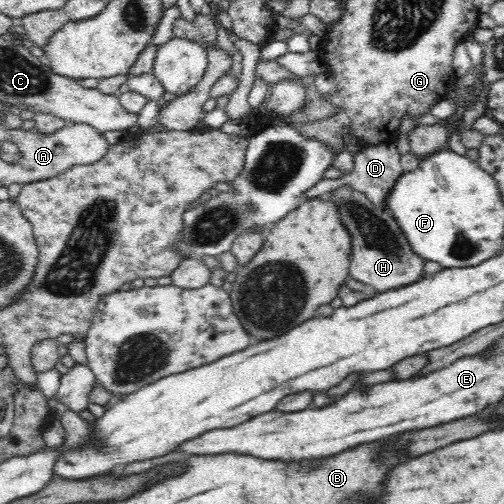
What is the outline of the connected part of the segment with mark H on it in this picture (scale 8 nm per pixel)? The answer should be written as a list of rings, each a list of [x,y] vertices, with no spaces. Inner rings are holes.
[[[347,184],[328,192],[326,201],[334,203],[340,221],[351,237],[353,254],[349,276],[381,293],[418,281],[428,269],[429,263],[412,251],[406,236],[384,205],[374,204],[363,192],[358,192]]]

